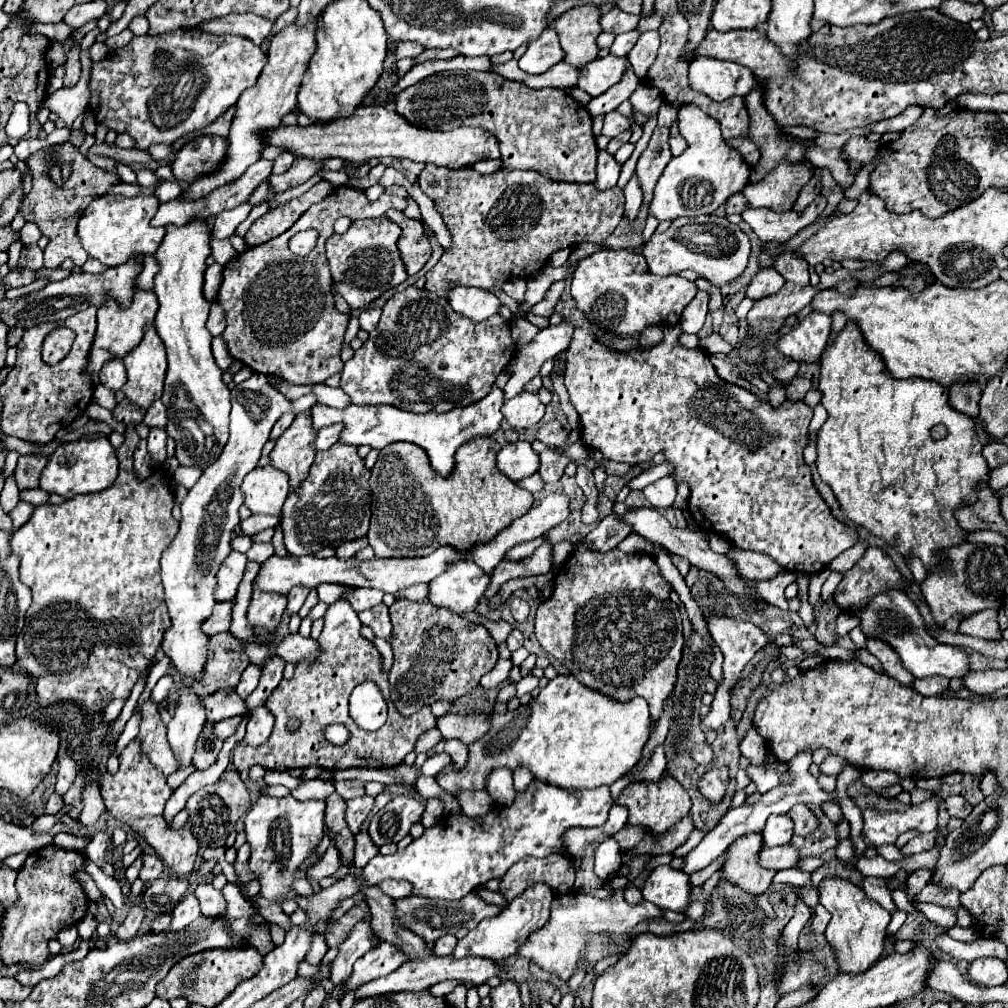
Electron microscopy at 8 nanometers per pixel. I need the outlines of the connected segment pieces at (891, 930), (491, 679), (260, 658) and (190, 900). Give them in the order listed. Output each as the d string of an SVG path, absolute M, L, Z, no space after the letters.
M897 908L896 911L892 914L892 919L890 920L890 923L887 927L887 934L895 935L905 920L906 912Z
M499 659L497 665L491 669L491 673L487 673L483 679L481 679L481 687L485 689L491 689L491 687L499 687L503 681L507 681L507 675L511 671L513 663L509 659Z
M243 645L245 653L249 653L249 661L263 667L265 661L271 657L271 651L267 649L267 645Z
M189 891L187 893L187 897L177 905L177 909L171 913L171 925L169 925L169 933L177 933L177 931L183 931L183 929L187 929L197 917L201 915L201 911L199 911L199 901L197 901L197 897Z

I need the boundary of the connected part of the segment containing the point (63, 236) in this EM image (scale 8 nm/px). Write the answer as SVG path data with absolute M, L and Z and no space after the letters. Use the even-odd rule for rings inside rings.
M62 143L48 147L48 163L46 163L46 149L41 149L27 159L27 165L32 175L32 189L29 195L23 199L23 205L19 207L19 213L25 221L35 223L41 233L49 239L49 245L44 249L44 265L47 269L57 269L65 259L73 259L75 265L83 265L87 261L87 253L75 233L75 225L79 219L79 213L89 205L91 199L101 197L107 189L119 183L119 177L113 173L107 173L105 169L95 167L89 163L71 143ZM63 163L73 165L73 173L67 183L55 185L49 171L54 166L62 166Z

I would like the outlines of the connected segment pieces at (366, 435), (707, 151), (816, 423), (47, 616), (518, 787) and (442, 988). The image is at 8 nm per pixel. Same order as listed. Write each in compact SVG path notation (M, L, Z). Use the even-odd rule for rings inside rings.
M493 387L491 393L483 399L477 401L475 405L469 407L459 407L453 409L449 413L411 413L411 411L403 411L397 409L393 405L379 405L379 407L363 407L363 405L349 405L345 409L331 409L325 405L315 405L313 411L313 427L321 429L327 425L335 425L335 423L343 423L345 431L341 433L341 441L347 445L369 445L375 449L383 449L391 443L397 441L407 441L407 443L415 443L421 449L427 451L431 467L441 473L443 477L451 477L453 467L455 467L455 453L461 445L465 445L471 439L477 437L491 437L503 421L503 413L501 413L501 405L503 405L503 391L499 387Z
M683 105L679 109L678 129L687 141L687 149L679 157L673 157L669 161L655 185L653 201L649 205L649 213L655 215L659 221L673 221L677 217L697 217L713 213L731 195L743 189L751 173L741 153L723 141L719 123L707 117L697 105Z
M819 403L819 405L815 407L815 415L813 415L813 421L811 421L811 427L809 427L809 435L811 435L811 437L819 431L819 427L825 423L825 419L827 419L827 411L825 411L825 407Z
M129 425L123 445L115 451L121 461L119 475L111 487L73 497L61 505L39 505L31 519L11 533L11 549L21 557L21 581L33 591L25 629L17 637L17 665L35 677L43 707L57 701L77 701L91 715L117 697L127 699L137 679L145 677L149 665L155 663L163 629L169 625L159 581L159 557L173 541L179 525L171 515L175 497L165 473L155 471L143 481L135 477L133 451L139 441L135 425Z
M519 765L517 769L513 769L513 781L515 781L515 791L523 791L533 781L533 775L529 773L527 767Z
M445 980L434 986L431 986L427 990L437 997L447 996L458 984L464 984L467 989L475 987L472 983L465 980Z

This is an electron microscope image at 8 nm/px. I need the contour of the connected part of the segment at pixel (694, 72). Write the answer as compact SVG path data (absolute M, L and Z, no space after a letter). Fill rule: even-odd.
M701 55L689 63L689 81L695 91L713 101L725 101L735 95L747 97L755 87L755 77L747 67Z

